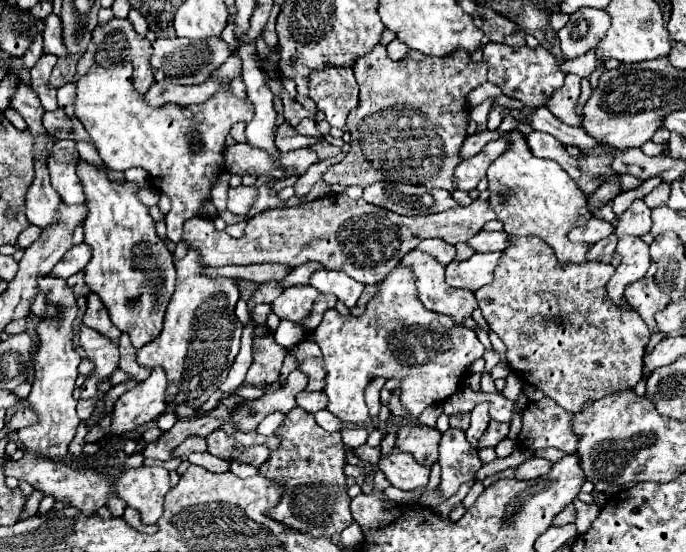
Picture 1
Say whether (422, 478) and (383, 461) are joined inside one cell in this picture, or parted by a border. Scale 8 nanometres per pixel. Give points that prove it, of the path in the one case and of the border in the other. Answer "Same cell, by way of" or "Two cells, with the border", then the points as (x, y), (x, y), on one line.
Same cell, by way of (398, 471)

